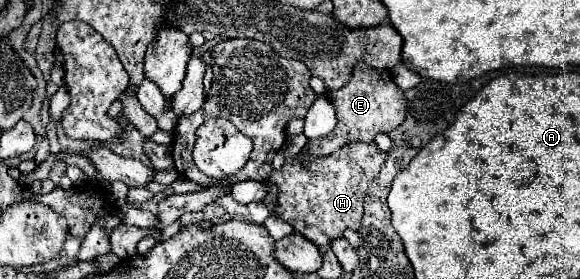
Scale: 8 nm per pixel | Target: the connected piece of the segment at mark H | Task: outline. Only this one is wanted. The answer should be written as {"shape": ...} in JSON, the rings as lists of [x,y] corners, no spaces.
{"shape":[[[363,141],[347,143],[325,157],[303,155],[301,159],[301,155],[295,155],[285,161],[283,169],[271,173],[263,203],[273,215],[291,223],[297,233],[305,235],[315,245],[329,245],[331,239],[343,237],[345,229],[359,229],[367,187],[379,173],[387,155],[389,153],[379,151],[375,143]]]}

